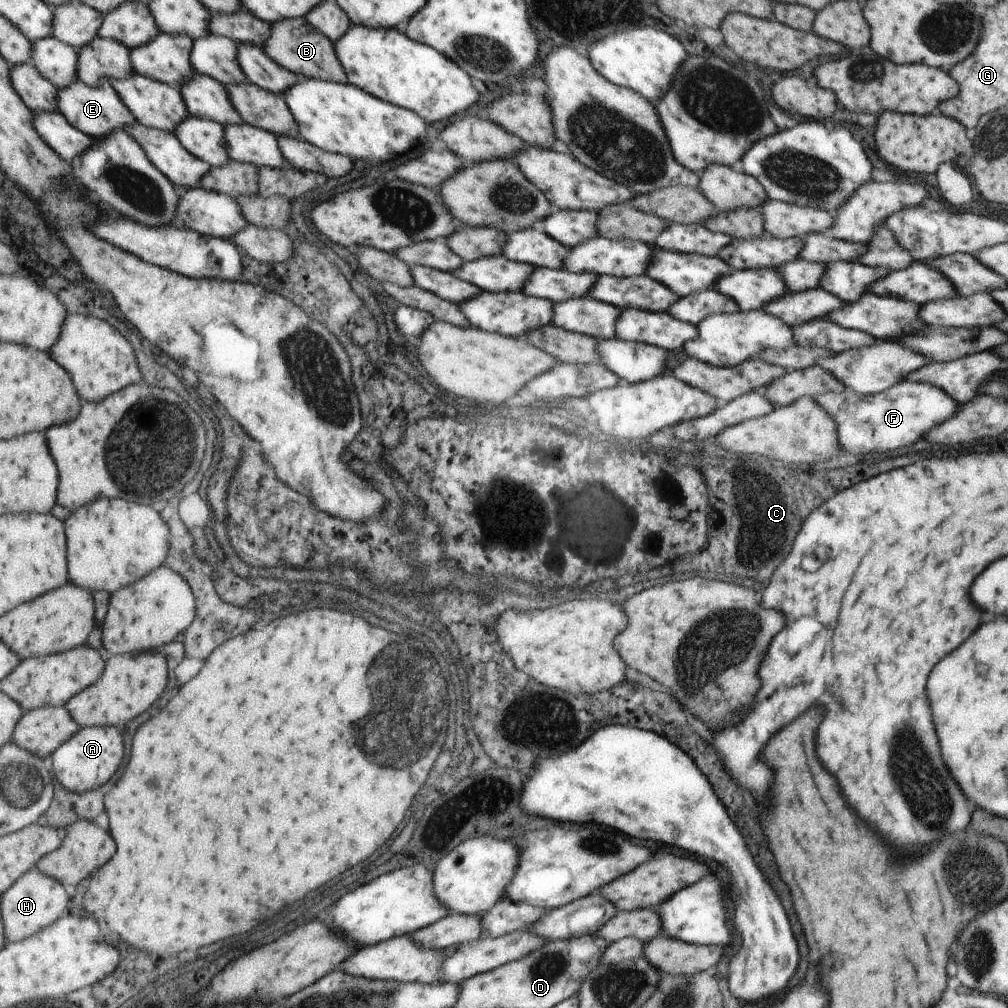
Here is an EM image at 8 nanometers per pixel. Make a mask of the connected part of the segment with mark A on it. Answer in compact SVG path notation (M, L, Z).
M117 726L83 727L70 742L66 742L52 757L57 780L72 792L87 793L100 788L120 770L126 758L124 731Z

